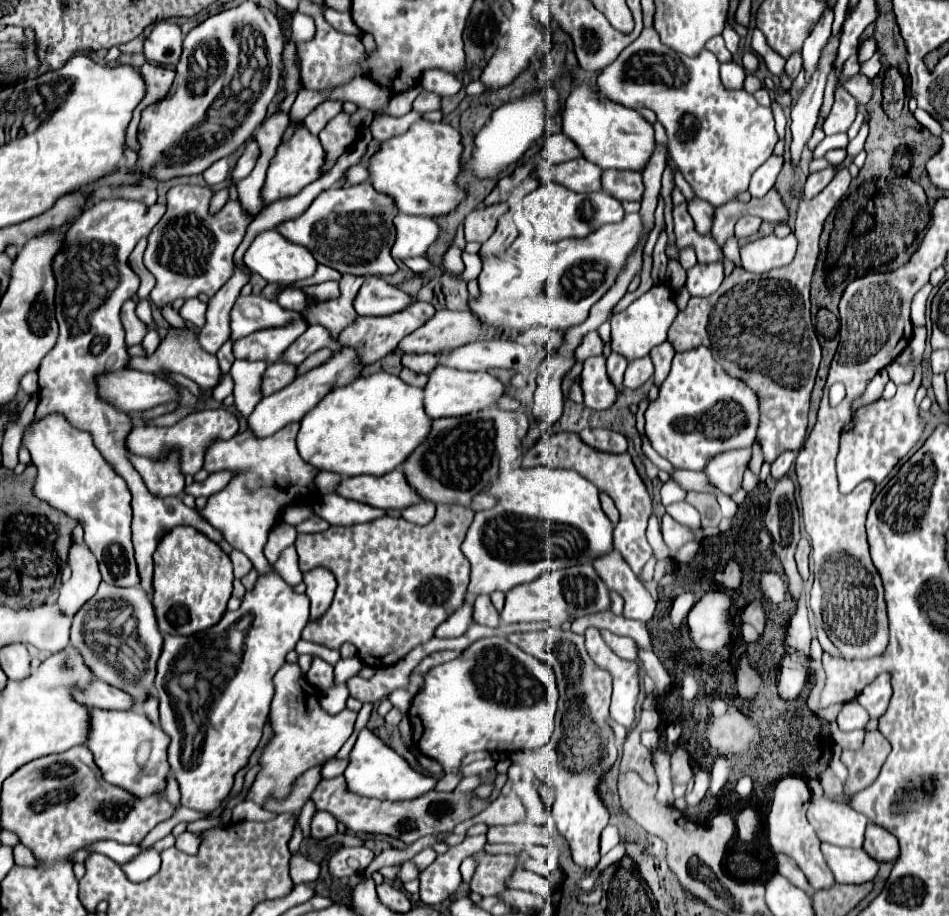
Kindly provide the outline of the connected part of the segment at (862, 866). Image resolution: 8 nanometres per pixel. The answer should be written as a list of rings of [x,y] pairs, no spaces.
[[[822,843],[822,851],[828,867],[836,877],[836,883],[860,885],[874,881],[878,875],[878,861],[872,859],[864,849],[842,849],[830,843]]]

